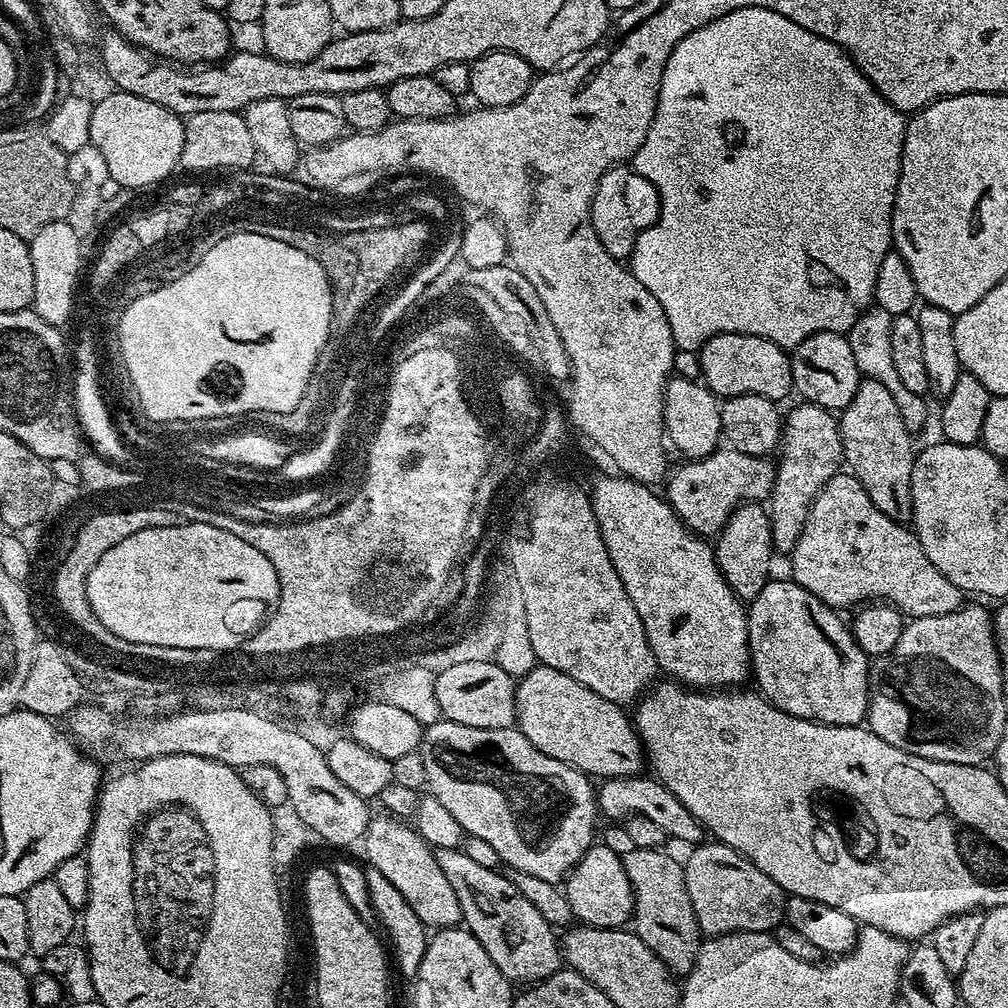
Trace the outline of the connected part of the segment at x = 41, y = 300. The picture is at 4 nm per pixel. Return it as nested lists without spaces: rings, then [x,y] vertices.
[[[67,219],[55,220],[42,226],[28,240],[30,262],[34,266],[34,298],[31,309],[58,329],[63,329],[64,323],[68,319],[71,321],[74,316],[78,283],[73,276],[82,269],[80,246],[82,240],[71,229]]]

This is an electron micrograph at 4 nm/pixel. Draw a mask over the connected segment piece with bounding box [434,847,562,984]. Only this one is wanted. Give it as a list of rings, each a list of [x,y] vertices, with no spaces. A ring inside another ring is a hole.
[[[444,847],[434,850],[438,866],[442,874],[450,881],[450,886],[457,895],[458,904],[462,907],[463,925],[481,942],[491,961],[498,966],[504,977],[510,982],[518,984],[532,984],[539,982],[550,974],[559,971],[562,966],[562,950],[555,929],[536,910],[532,902],[523,897],[516,886],[506,881],[503,873],[497,869],[488,869],[471,860],[463,849]]]

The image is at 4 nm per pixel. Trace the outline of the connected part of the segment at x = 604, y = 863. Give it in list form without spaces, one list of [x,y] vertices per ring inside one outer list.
[[[593,843],[566,877],[563,885],[564,897],[570,902],[573,917],[580,924],[588,924],[592,928],[624,928],[633,919],[636,910],[636,893],[630,886],[630,878],[626,878],[626,866],[623,859],[614,850],[610,850],[604,843]]]

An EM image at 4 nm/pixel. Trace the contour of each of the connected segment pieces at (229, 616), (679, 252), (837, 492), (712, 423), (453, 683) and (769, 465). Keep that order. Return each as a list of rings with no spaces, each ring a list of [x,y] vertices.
[[[190,524],[186,526],[166,526],[165,528],[151,528],[150,530],[138,530],[138,534],[130,534],[130,538],[122,538],[118,546],[110,546],[106,554],[102,554],[94,570],[90,570],[86,582],[86,598],[93,608],[97,621],[102,622],[112,634],[121,636],[126,642],[140,643],[140,632],[144,632],[144,643],[148,640],[204,640],[204,650],[215,652],[218,646],[224,642],[224,638],[236,640],[238,634],[246,630],[246,626],[252,624],[252,616],[261,616],[263,608],[268,608],[268,600],[276,600],[276,594],[270,588],[270,576],[268,568],[270,558],[262,554],[262,550],[254,550],[250,542],[242,542],[242,538],[235,534],[226,534],[226,530],[218,530],[217,527],[204,524]]]
[[[739,8],[706,26],[686,34],[666,58],[658,106],[650,130],[638,146],[630,164],[644,180],[649,180],[660,195],[660,217],[648,229],[637,231],[636,245],[630,257],[630,270],[654,298],[670,322],[670,334],[681,353],[699,353],[710,338],[727,332],[754,334],[791,350],[819,332],[847,334],[862,313],[873,303],[874,278],[878,266],[893,247],[892,211],[900,177],[902,146],[906,127],[905,113],[886,102],[882,94],[858,70],[851,56],[834,42],[782,18],[774,10]]]
[[[848,470],[837,472],[830,482],[826,482],[826,486],[822,486],[818,498],[814,498],[806,526],[802,526],[802,538],[798,538],[798,546],[794,546],[790,560],[791,579],[798,586],[810,590],[810,594],[817,596],[823,604],[837,610],[855,609],[869,602],[883,602],[891,604],[905,617],[915,618],[950,614],[961,608],[966,600],[966,593],[954,586],[954,582],[950,582],[950,578],[946,578],[946,574],[942,574],[942,570],[938,570],[938,566],[926,558],[926,550],[922,550],[915,531],[878,510],[862,488],[862,483]]]
[[[679,374],[669,379],[664,388],[664,431],[671,447],[676,447],[684,458],[703,461],[704,456],[711,457],[722,444],[721,401],[699,379],[696,380],[687,380]]]
[[[465,662],[456,666],[451,666],[450,670],[444,670],[436,675],[437,698],[438,704],[441,706],[441,714],[443,719],[453,720],[462,726],[478,726],[479,728],[510,728],[517,723],[518,720],[518,684],[513,676],[506,674],[506,670],[502,670],[502,666],[492,665],[490,662]]]
[[[735,450],[724,451],[715,453],[716,472],[699,472],[698,492],[692,494],[690,504],[671,504],[678,518],[697,536],[715,537],[734,509],[749,502],[767,501],[772,494],[776,481],[776,464],[768,456],[751,456]]]

